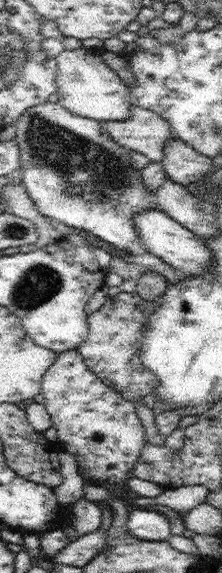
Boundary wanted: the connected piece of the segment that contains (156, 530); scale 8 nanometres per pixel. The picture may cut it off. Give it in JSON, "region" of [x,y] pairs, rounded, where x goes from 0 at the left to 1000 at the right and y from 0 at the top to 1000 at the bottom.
{"region":[[[608,888],[572,899],[572,927],[644,944],[752,944],[770,937],[761,920],[761,909],[698,892]]]}

